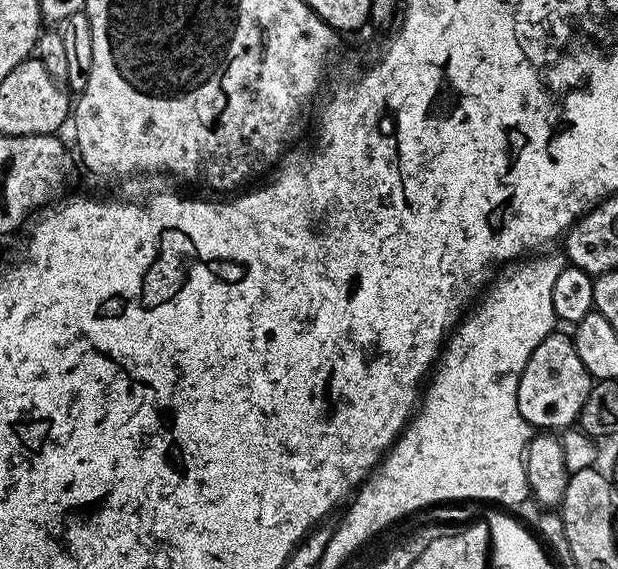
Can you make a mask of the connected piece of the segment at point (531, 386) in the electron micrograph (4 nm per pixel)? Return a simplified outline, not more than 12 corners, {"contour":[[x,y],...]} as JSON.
{"contour":[[566,331],[530,354],[518,410],[536,430],[579,421],[593,386]]}

